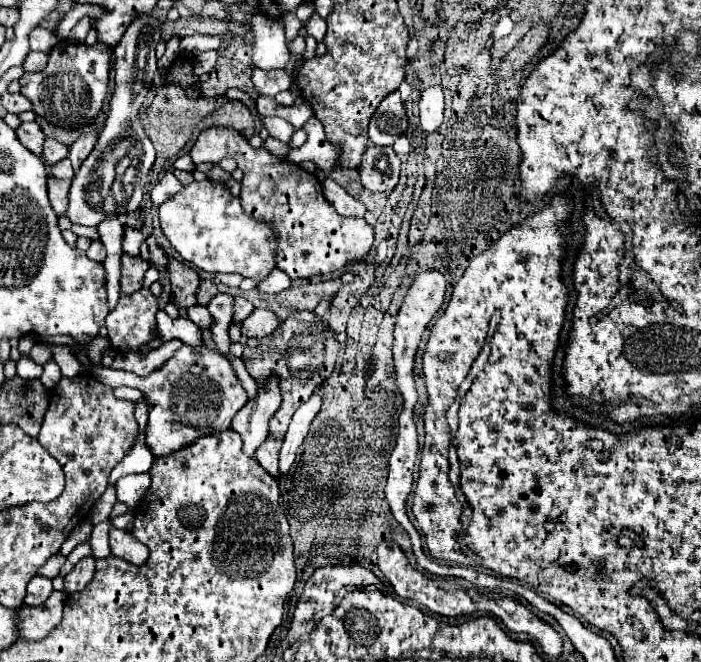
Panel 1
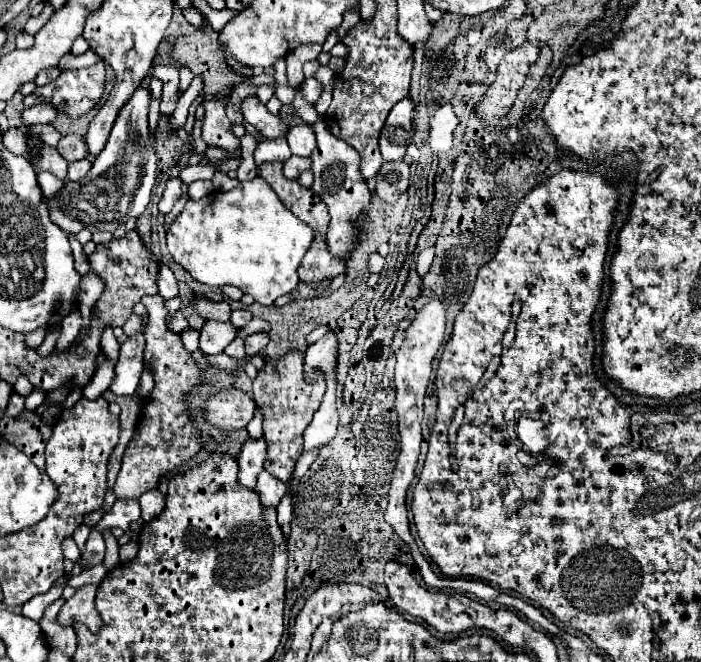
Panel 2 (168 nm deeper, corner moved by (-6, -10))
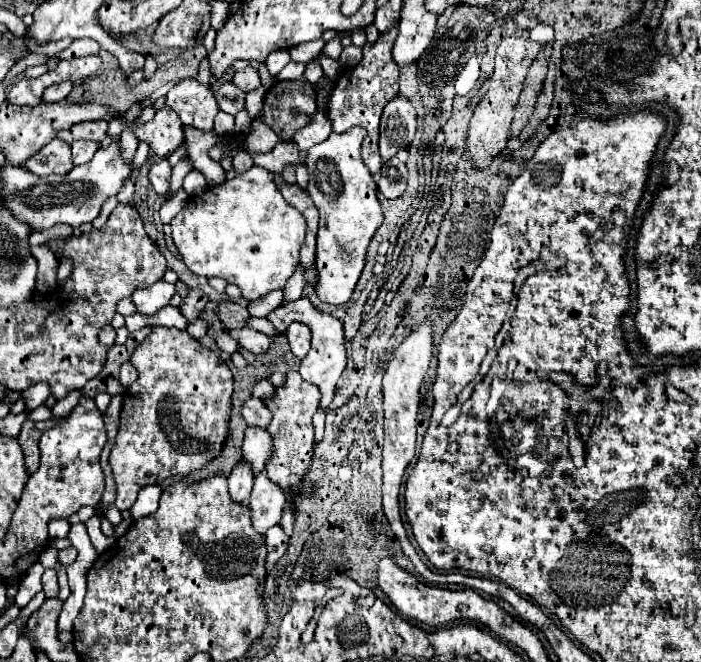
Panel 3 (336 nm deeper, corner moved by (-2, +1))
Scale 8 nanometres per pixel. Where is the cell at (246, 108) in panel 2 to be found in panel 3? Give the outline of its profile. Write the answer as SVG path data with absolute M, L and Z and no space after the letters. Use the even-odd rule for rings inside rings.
M247 68L243 72L235 72L233 76L233 84L243 92L243 94L249 94L251 90L257 90L261 86L261 80L259 80L259 74L255 68Z

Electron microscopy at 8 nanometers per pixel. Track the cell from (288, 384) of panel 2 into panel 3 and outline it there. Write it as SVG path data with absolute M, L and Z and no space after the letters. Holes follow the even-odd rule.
M297 372L287 374L287 382L271 394L271 398L265 398L263 404L271 410L273 420L267 426L267 432L273 438L273 454L265 464L267 476L275 480L287 494L287 500L295 506L295 498L299 494L299 486L303 476L309 472L311 458L313 458L313 424L311 418L319 408L321 392L315 388L315 384L305 382Z

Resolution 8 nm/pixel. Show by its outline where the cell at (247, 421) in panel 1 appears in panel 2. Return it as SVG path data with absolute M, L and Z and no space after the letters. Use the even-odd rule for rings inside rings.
M247 439L243 445L237 463L239 463L239 485L245 489L255 489L257 475L263 471L267 443L265 439Z

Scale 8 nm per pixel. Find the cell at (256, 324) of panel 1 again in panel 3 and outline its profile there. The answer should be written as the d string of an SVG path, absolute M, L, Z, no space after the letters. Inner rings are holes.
M253 328L231 330L231 336L239 342L239 346L243 346L245 350L249 350L253 354L263 354L269 348L269 336L263 332L257 332Z

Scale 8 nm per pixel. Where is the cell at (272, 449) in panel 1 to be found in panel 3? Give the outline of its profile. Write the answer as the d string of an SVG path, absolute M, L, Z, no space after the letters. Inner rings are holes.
M259 472L255 476L255 486L251 490L251 520L253 520L253 528L259 534L265 534L271 526L279 524L281 520L281 512L285 506L287 498L285 492L279 484L271 482L267 478L267 472Z

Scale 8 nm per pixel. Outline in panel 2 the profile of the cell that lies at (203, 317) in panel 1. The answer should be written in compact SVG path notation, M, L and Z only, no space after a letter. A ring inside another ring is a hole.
M207 321L201 329L201 351L205 355L219 355L223 349L237 337L241 327L235 327L233 323L217 323Z

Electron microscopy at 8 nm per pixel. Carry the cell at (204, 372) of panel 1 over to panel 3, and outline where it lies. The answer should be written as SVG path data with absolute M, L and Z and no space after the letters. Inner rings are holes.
M251 396L251 398L245 400L245 404L241 408L241 414L243 414L243 418L245 418L245 422L249 426L261 426L261 428L265 428L269 424L269 420L271 420L271 412L255 396Z

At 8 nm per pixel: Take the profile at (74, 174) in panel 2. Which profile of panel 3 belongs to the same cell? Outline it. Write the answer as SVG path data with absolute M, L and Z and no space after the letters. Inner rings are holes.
M77 140L71 144L71 150L73 150L73 164L75 166L81 166L81 164L87 164L93 154L97 152L99 144L97 142L91 142L91 140Z

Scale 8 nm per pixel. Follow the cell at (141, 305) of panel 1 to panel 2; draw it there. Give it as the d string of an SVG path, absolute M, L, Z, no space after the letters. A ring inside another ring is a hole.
M135 313L127 319L127 323L123 325L123 331L125 331L125 335L127 337L131 337L131 335L135 335L135 333L139 333L143 329L143 325L141 325L141 317L137 317Z

